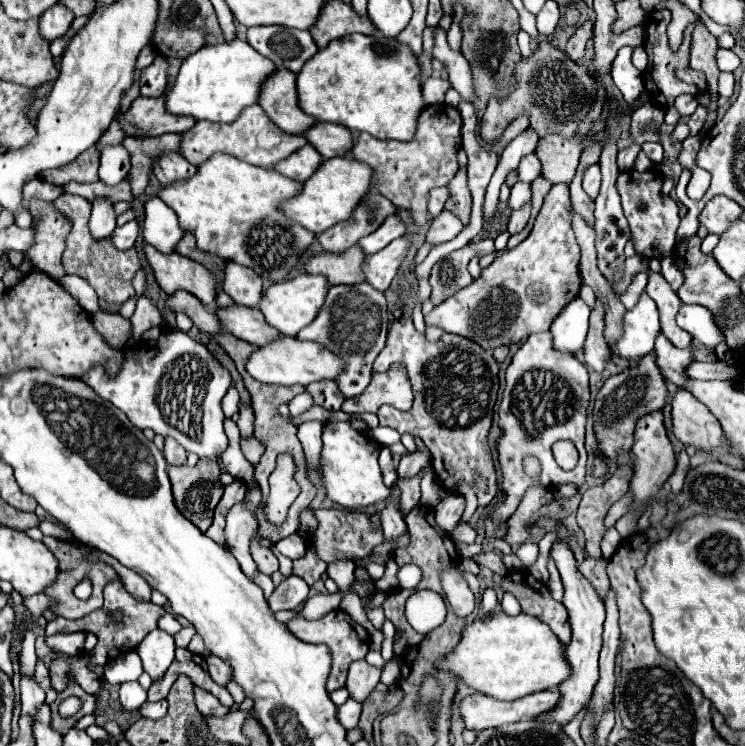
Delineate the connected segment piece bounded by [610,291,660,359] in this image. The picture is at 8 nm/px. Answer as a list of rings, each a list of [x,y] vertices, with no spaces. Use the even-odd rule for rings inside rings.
[[[644,291],[634,309],[624,313],[624,333],[610,349],[614,355],[630,359],[634,355],[648,355],[654,349],[654,339],[660,333],[660,319],[656,303]]]

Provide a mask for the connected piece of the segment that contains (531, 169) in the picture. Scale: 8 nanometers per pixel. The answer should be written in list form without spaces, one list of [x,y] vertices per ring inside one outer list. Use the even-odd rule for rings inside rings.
[[[534,153],[522,157],[522,161],[520,161],[520,165],[518,165],[516,171],[518,171],[518,181],[532,183],[538,177],[538,173],[540,173],[540,161],[538,161],[538,157]]]

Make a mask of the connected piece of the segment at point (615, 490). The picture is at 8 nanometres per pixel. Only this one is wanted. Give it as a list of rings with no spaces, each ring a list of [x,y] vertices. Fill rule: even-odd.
[[[618,465],[616,473],[604,485],[592,487],[582,495],[576,519],[586,535],[586,553],[592,559],[602,559],[600,553],[600,541],[604,537],[602,519],[610,505],[626,495],[630,477],[632,477],[630,465]]]

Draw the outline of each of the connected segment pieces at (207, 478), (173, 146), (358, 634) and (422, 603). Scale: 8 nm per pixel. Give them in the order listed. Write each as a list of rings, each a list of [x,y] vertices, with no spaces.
[[[200,459],[196,467],[170,467],[170,481],[172,481],[172,491],[174,491],[174,503],[180,509],[180,513],[192,521],[200,531],[206,533],[206,529],[212,525],[212,515],[214,507],[218,505],[222,497],[222,483],[220,483],[220,469],[218,469],[218,459]]]
[[[168,133],[160,137],[148,137],[148,139],[138,139],[138,137],[126,137],[122,141],[124,149],[130,153],[130,189],[132,195],[138,197],[146,183],[148,183],[148,173],[152,171],[152,161],[156,155],[162,151],[178,151],[180,135]]]
[[[336,609],[336,611],[330,611],[328,615],[316,619],[316,621],[308,621],[304,619],[302,615],[296,615],[294,619],[290,619],[286,623],[286,627],[290,629],[292,635],[296,635],[300,641],[304,643],[324,643],[328,645],[330,653],[332,653],[332,669],[330,669],[330,675],[328,675],[328,683],[326,683],[326,691],[334,691],[334,689],[340,689],[344,687],[346,683],[346,673],[348,673],[348,665],[356,659],[364,659],[366,653],[368,653],[368,643],[370,643],[370,637],[368,637],[368,631],[364,631],[362,627],[356,629],[356,623],[352,623],[350,615],[344,615],[344,611]]]
[[[414,591],[406,601],[406,619],[416,633],[428,635],[446,619],[442,595],[436,591]]]

